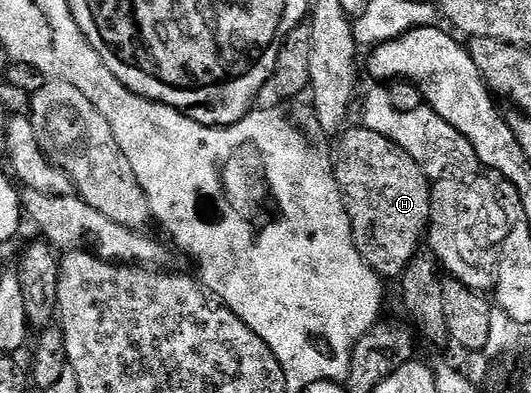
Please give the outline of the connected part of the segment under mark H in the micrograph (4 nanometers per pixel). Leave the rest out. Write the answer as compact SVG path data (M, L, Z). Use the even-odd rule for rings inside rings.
M363 125L349 126L341 137L332 164L343 195L353 241L361 258L379 277L401 277L427 232L432 183L403 148Z

